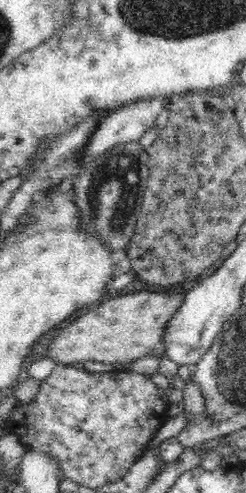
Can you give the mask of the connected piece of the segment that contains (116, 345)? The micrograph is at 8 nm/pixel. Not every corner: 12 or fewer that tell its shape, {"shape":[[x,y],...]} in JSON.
{"shape":[[184,292],[109,295],[46,356],[129,364],[162,359]]}

